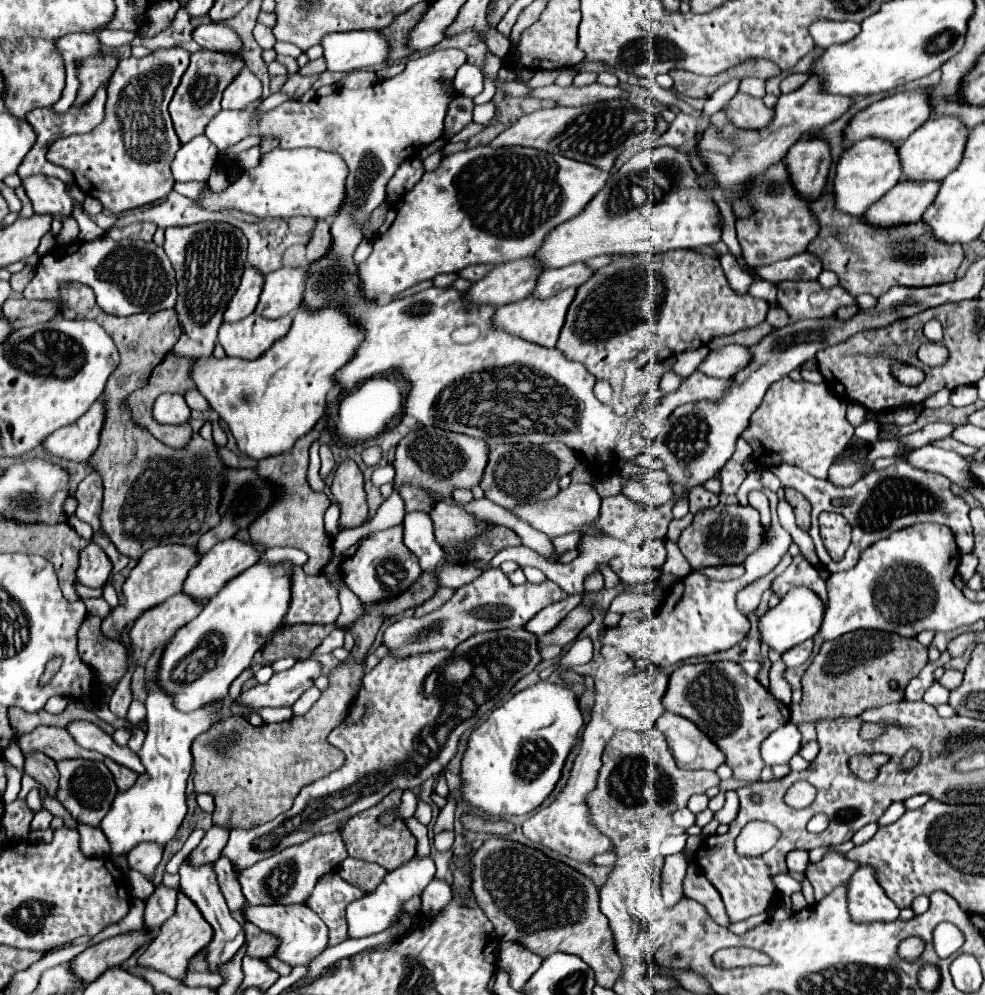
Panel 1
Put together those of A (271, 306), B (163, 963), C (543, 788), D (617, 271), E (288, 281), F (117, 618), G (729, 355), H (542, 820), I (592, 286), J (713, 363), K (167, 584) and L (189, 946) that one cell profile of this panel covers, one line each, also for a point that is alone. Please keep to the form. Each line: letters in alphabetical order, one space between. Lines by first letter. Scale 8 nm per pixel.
A E
B L
C
D I
F K
G J
H

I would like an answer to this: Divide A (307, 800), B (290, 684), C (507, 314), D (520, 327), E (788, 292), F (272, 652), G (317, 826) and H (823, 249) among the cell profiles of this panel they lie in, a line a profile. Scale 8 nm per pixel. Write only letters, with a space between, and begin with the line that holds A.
A G
B
C D
E
F
H

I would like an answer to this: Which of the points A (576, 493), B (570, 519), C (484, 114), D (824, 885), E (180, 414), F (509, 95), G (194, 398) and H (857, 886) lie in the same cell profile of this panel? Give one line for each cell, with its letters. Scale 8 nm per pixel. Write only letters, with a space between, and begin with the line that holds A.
A B
C
D
E
F
G
H

